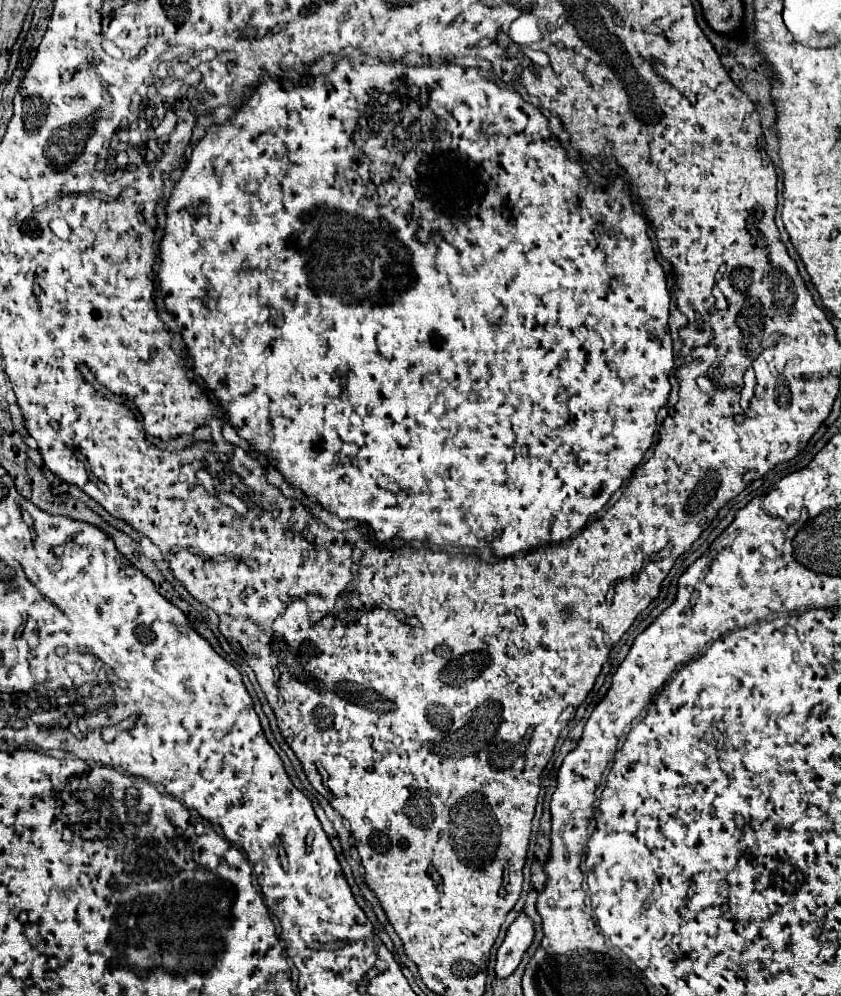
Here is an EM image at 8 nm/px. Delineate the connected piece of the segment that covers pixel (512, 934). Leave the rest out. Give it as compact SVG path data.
M519 913L515 923L507 929L505 941L497 949L497 963L495 963L495 977L505 979L509 977L517 965L523 959L523 953L531 947L533 943L533 921L525 915Z

